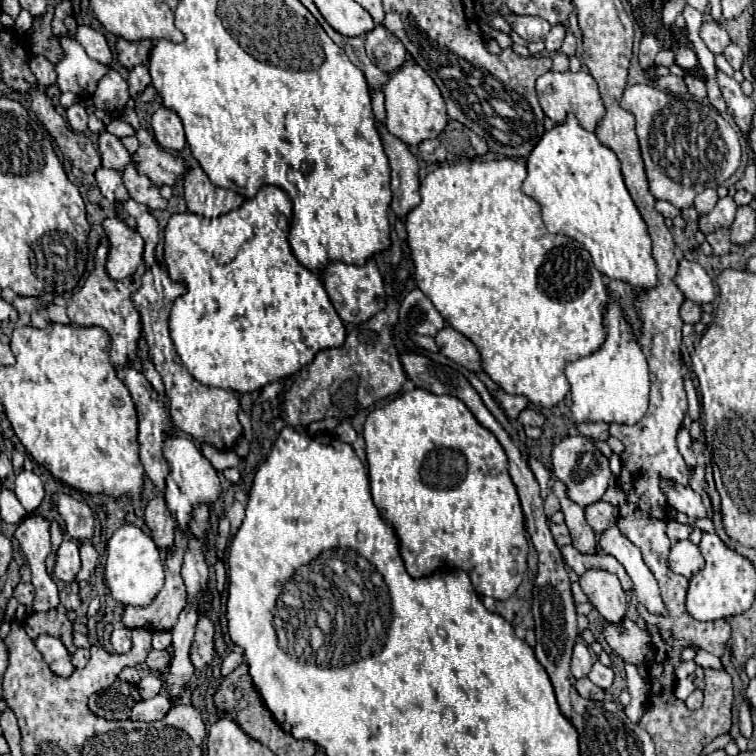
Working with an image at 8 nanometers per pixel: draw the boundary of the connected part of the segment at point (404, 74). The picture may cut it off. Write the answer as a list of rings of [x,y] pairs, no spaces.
[[[403,65],[391,75],[385,85],[385,125],[391,135],[399,137],[407,145],[419,145],[425,139],[435,139],[447,125],[447,111],[441,91],[433,79],[419,65]]]

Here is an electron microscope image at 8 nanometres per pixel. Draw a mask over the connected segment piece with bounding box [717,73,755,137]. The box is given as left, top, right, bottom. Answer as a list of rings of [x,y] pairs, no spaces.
[[[717,73],[717,83],[721,87],[721,93],[723,93],[723,99],[727,103],[729,113],[733,115],[735,123],[739,125],[739,129],[747,137],[751,131],[751,119],[755,113],[755,103],[751,101],[751,97],[743,95],[739,83],[733,77],[729,77],[725,73]]]

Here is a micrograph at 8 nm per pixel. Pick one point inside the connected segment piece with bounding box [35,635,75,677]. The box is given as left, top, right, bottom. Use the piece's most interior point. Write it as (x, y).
(53, 651)

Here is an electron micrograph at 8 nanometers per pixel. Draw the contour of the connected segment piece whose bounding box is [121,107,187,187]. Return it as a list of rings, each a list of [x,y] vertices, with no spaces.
[[[125,108],[121,120],[133,126],[136,130],[135,136],[139,139],[139,149],[137,149],[137,153],[131,155],[131,161],[135,165],[135,169],[141,175],[149,177],[149,181],[153,185],[157,185],[157,187],[173,185],[187,173],[185,159],[181,155],[169,153],[163,147],[159,147],[155,137],[147,129],[141,129],[137,114],[132,108]]]

